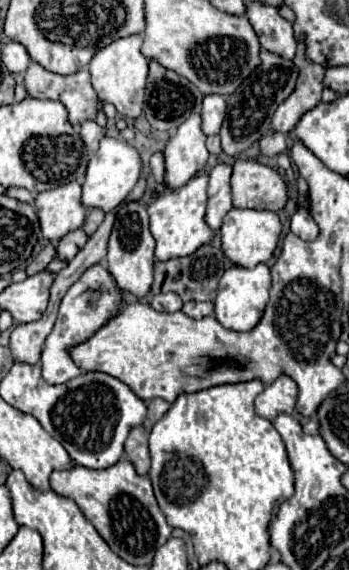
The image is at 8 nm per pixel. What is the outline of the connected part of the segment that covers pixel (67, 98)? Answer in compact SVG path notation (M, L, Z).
M31 63L27 73L25 73L25 87L29 91L31 97L35 99L53 99L53 101L61 101L67 111L69 111L69 123L79 129L85 121L89 119L95 119L97 113L101 111L101 101L97 97L97 93L93 91L91 87L91 79L89 79L89 71L83 67L71 75L57 75L57 73L51 73L47 69L43 69L39 63Z

